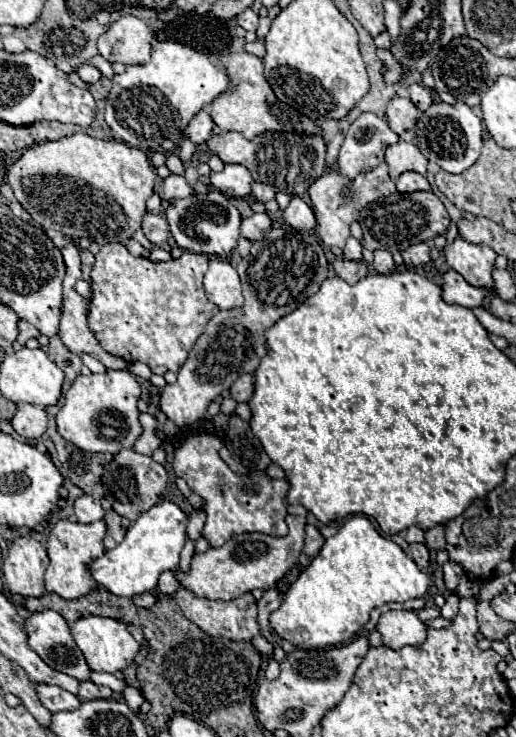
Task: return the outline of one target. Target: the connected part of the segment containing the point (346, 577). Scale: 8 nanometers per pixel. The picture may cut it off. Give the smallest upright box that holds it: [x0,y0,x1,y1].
[270,515,430,649]

